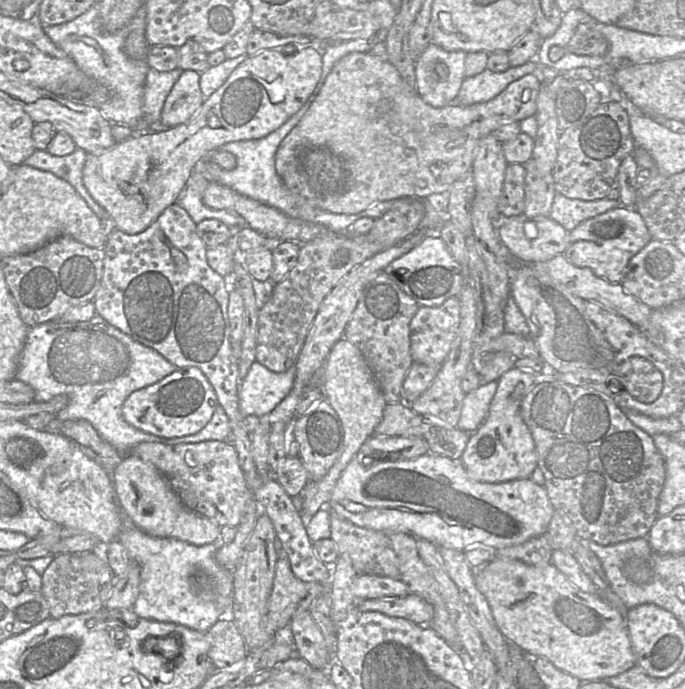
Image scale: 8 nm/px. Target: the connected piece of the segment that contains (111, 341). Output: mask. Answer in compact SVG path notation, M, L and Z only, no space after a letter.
M96 315L83 322L54 320L30 327L18 358L15 379L33 388L34 402L49 401L62 394L67 396L67 405L56 413L44 430L59 433L60 422L83 419L90 422L121 453L129 452L142 442L176 445L209 440L228 441L231 427L220 405L199 432L174 438L144 432L124 419L122 405L132 392L159 382L177 369L159 352L133 340Z

